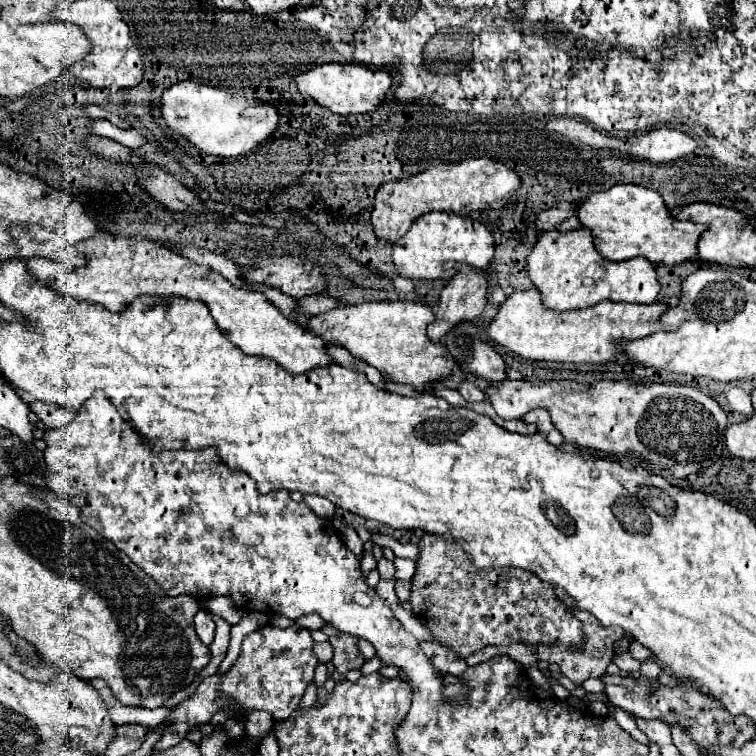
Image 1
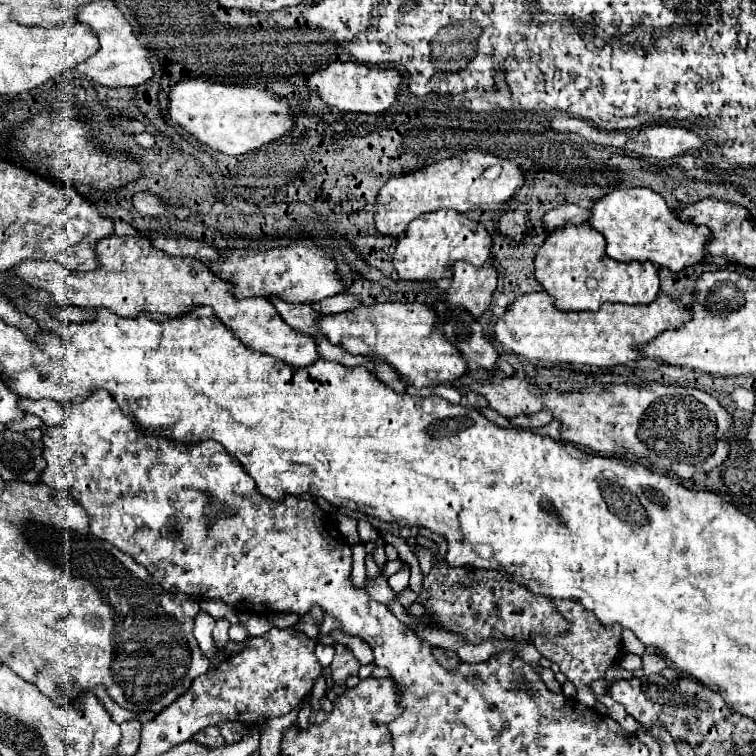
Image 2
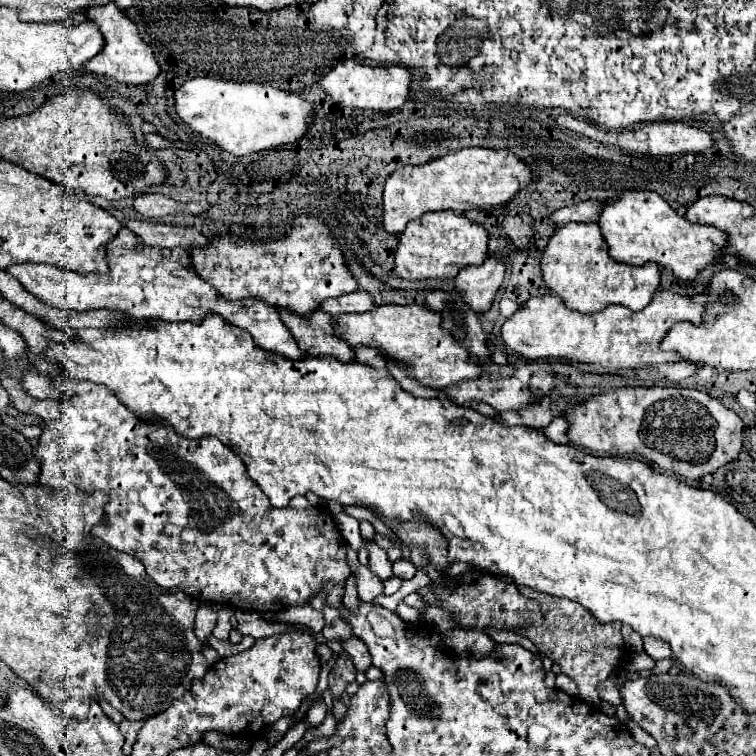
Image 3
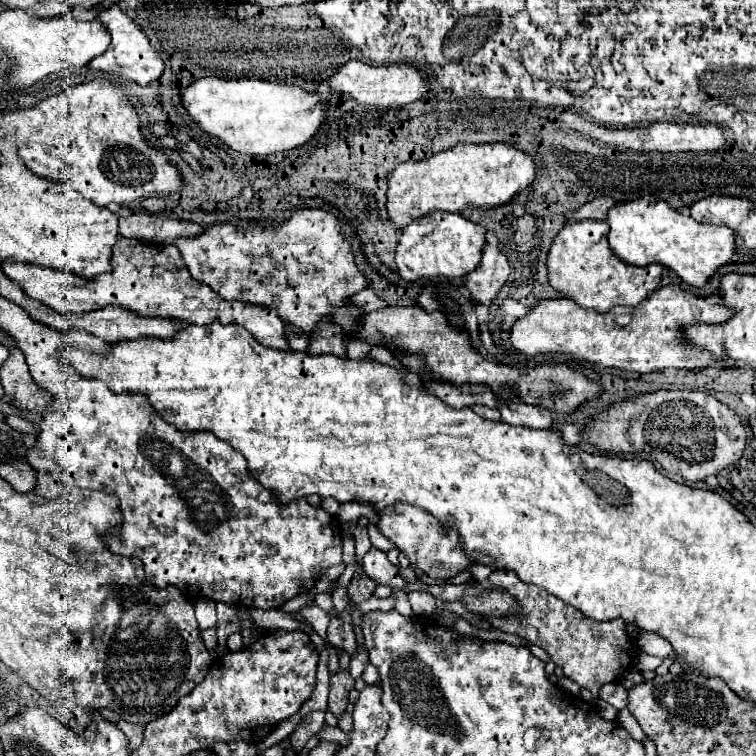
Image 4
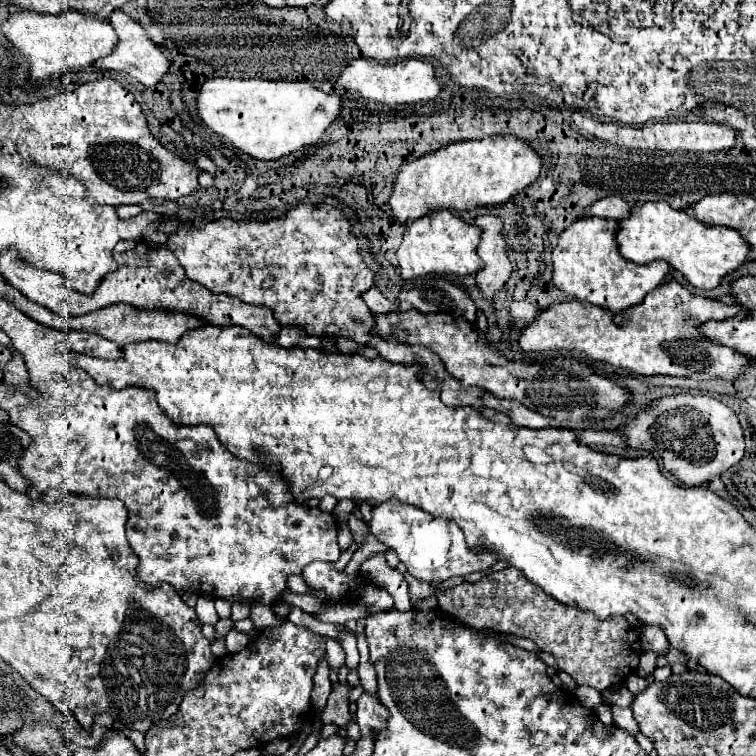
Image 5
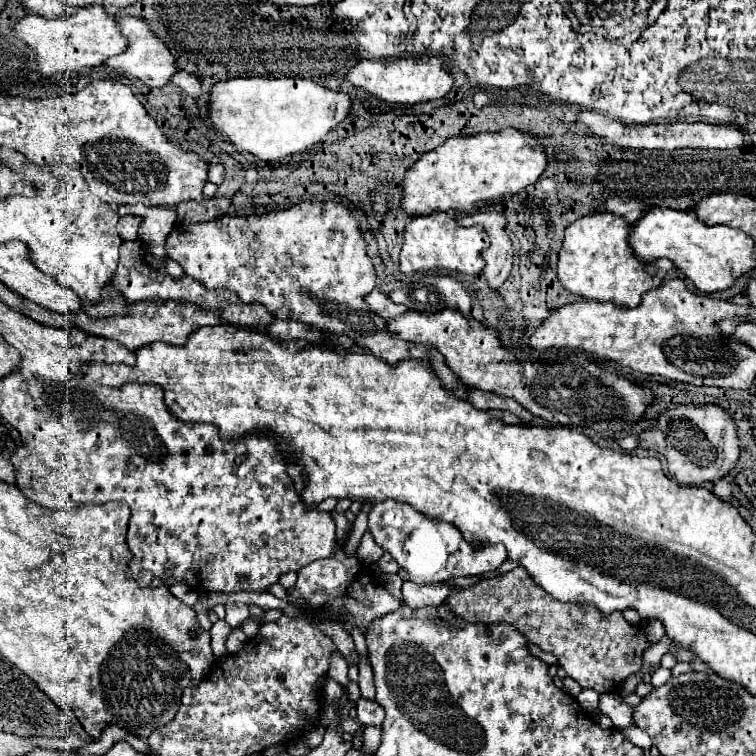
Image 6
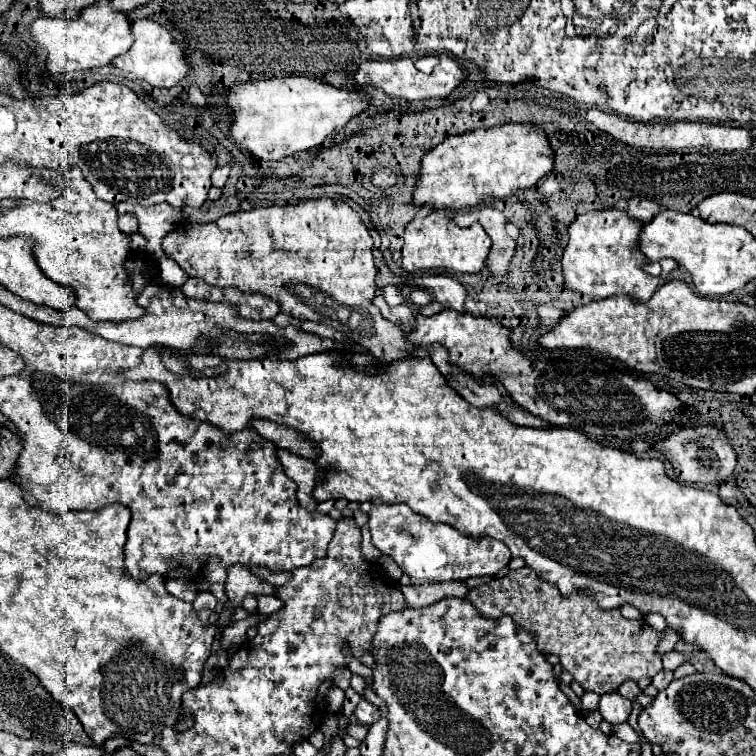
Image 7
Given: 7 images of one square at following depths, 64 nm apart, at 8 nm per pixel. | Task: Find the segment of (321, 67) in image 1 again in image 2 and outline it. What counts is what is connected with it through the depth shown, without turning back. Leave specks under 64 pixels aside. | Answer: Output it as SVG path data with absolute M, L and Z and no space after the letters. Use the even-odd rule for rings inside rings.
M332 62L332 66L318 70L306 78L306 86L314 90L326 106L338 108L340 112L382 112L394 102L394 94L400 86L398 70L368 68L354 62Z

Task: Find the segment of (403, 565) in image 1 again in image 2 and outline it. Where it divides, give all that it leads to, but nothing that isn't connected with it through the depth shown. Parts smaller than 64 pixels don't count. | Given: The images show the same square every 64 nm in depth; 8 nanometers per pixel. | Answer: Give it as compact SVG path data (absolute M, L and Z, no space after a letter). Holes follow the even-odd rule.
M402 562L402 564L404 566L400 568L400 572L396 572L394 576L388 578L388 584L392 586L394 592L400 592L402 588L406 588L408 586L408 580L410 580L410 566L406 562Z

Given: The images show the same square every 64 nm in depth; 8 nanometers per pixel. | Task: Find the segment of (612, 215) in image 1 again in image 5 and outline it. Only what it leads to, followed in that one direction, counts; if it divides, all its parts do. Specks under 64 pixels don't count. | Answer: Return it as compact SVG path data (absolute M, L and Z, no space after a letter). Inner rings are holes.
M644 202L630 210L628 218L618 220L616 242L620 254L636 264L666 260L694 288L712 290L722 276L748 262L748 244L728 226L706 226L686 212L670 208L666 202Z

